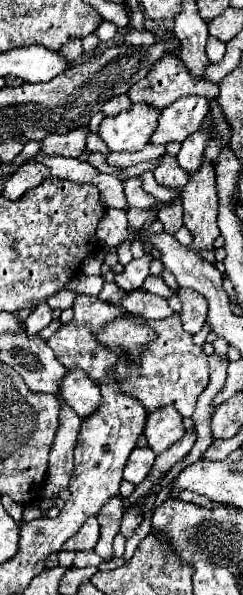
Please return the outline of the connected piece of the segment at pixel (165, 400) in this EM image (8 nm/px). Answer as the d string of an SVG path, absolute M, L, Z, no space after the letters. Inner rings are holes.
M77 294L73 312L75 312L73 320L69 324L61 326L47 342L49 348L55 352L55 358L67 370L81 368L95 382L101 382L103 378L111 378L113 384L117 384L121 392L139 400L147 414L171 404L179 410L179 414L183 418L191 418L197 398L209 382L209 368L207 368L203 346L195 344L193 336L183 330L179 314L173 314L163 320L143 320L135 314L129 314L125 308L121 308L117 304L107 304L107 302L101 302L99 298L93 298L87 294ZM121 316L151 326L157 336L157 340L153 340L151 344L145 344L141 348L141 352L139 352L139 356L135 356L135 360L125 354L115 352L113 348L103 346L95 338L95 334L99 334L111 320L117 320Z

